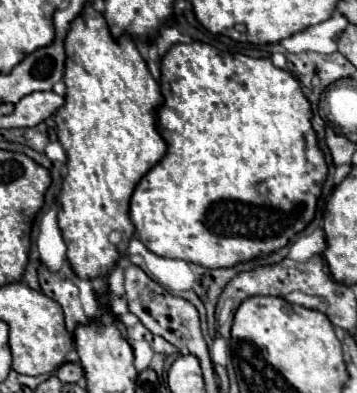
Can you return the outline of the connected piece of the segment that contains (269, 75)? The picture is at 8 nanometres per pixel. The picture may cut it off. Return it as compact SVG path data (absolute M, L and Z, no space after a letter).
M191 42L191 44L171 46L169 52L161 58L159 86L161 86L163 104L157 108L157 130L167 142L167 154L141 178L141 182L137 184L131 196L131 210L129 210L137 236L151 252L165 258L179 258L185 262L193 262L205 268L225 268L257 256L267 256L269 252L283 248L297 232L301 232L313 220L317 198L321 194L321 186L327 176L327 164L323 152L317 146L317 136L311 128L311 106L291 72L275 68L269 58L225 54L209 44Z

